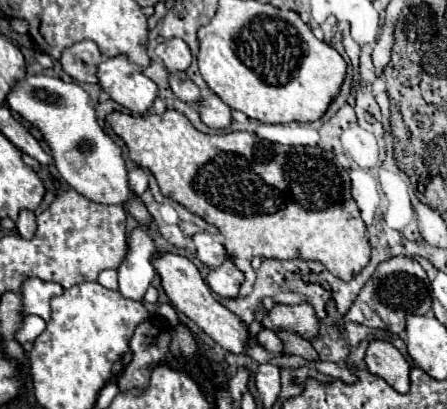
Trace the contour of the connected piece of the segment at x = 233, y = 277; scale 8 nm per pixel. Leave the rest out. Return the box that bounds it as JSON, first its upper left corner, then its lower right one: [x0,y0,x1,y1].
[206,259,244,299]

